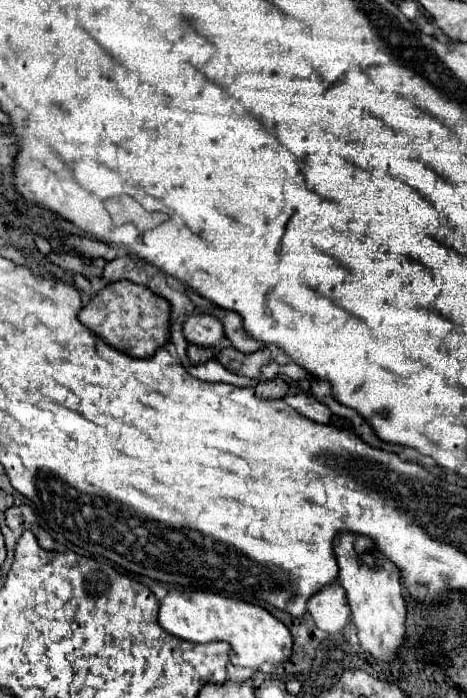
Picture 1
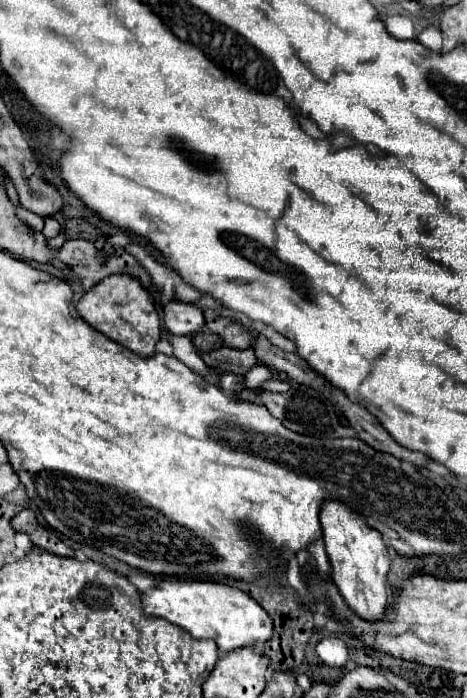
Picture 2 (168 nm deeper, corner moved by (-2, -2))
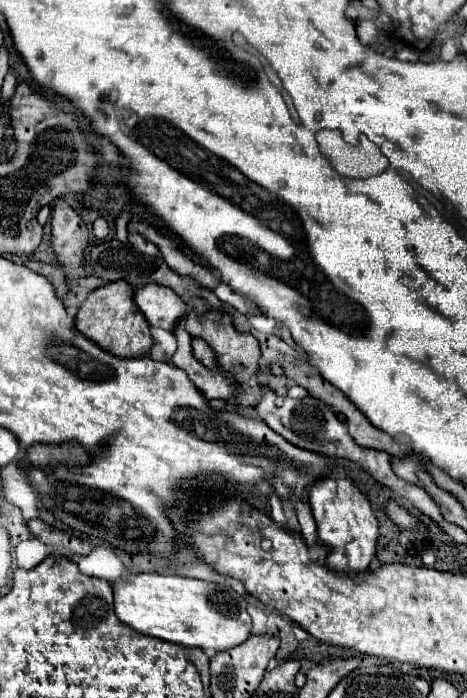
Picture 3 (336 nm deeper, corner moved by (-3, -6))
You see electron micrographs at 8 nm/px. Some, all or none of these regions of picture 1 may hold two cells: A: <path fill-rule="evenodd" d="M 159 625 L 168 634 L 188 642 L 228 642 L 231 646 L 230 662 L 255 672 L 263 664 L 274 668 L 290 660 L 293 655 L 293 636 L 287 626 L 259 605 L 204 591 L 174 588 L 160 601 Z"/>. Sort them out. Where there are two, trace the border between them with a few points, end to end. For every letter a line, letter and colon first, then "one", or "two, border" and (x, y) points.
A: one

